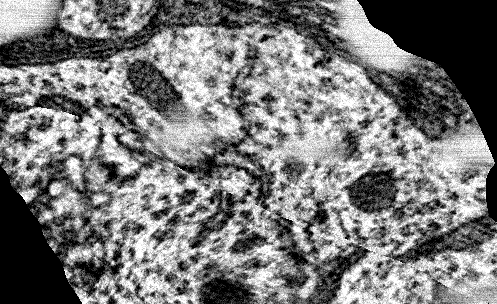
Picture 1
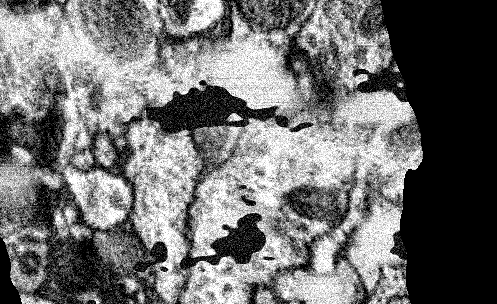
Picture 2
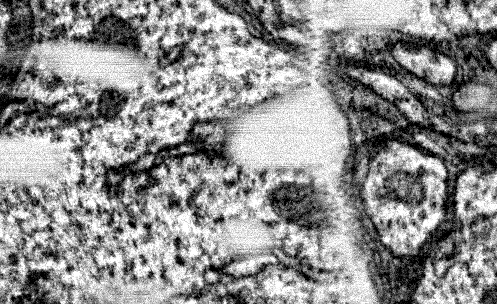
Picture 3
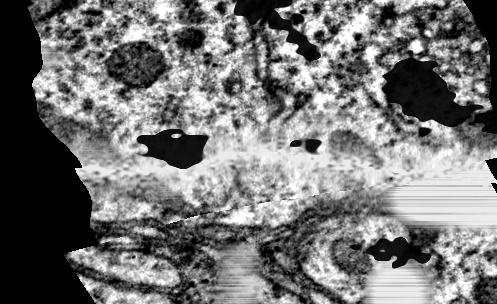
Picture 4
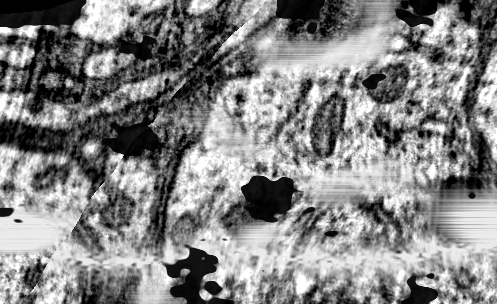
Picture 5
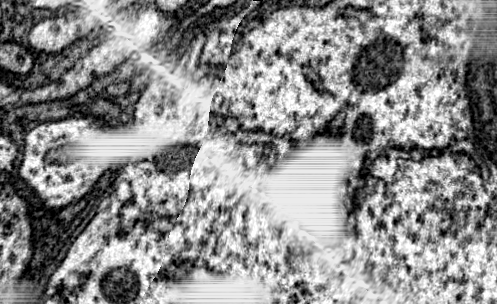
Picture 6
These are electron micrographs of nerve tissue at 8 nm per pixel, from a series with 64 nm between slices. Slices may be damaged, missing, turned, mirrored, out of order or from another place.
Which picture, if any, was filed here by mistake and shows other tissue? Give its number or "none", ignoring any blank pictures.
2

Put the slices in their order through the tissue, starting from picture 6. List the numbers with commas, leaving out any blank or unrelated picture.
6, 3, 4, 1, 5

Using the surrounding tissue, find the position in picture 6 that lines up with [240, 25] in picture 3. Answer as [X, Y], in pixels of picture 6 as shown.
[251, 42]

